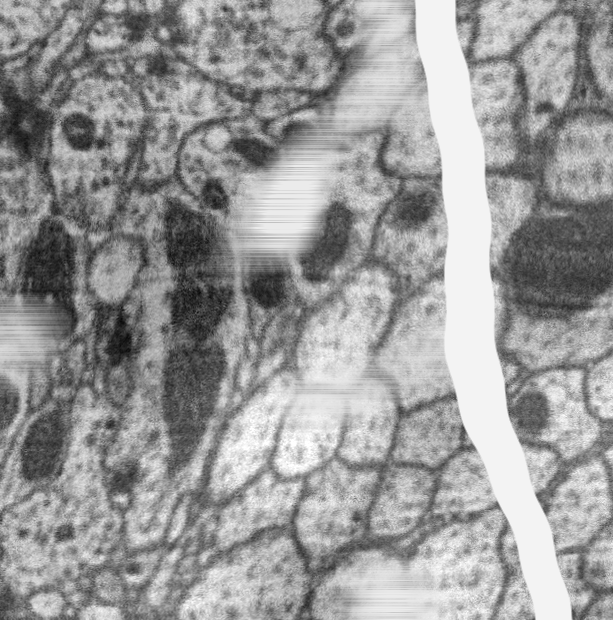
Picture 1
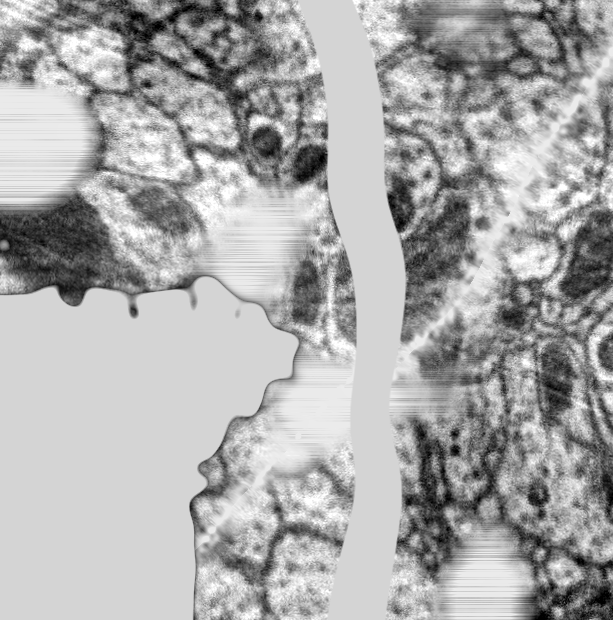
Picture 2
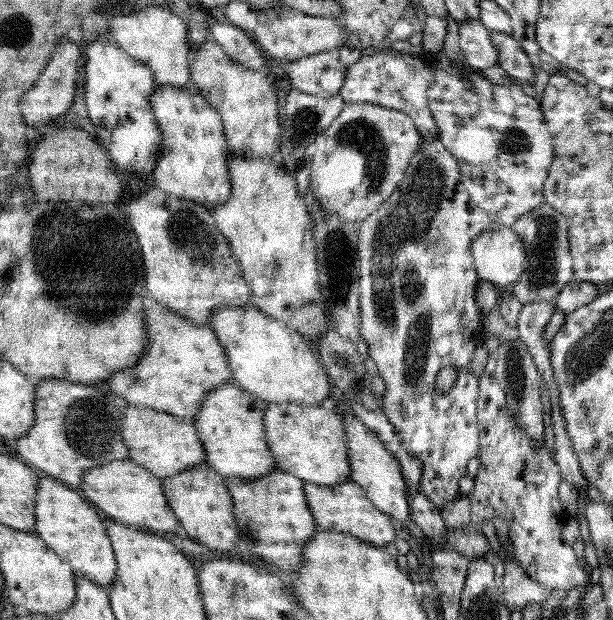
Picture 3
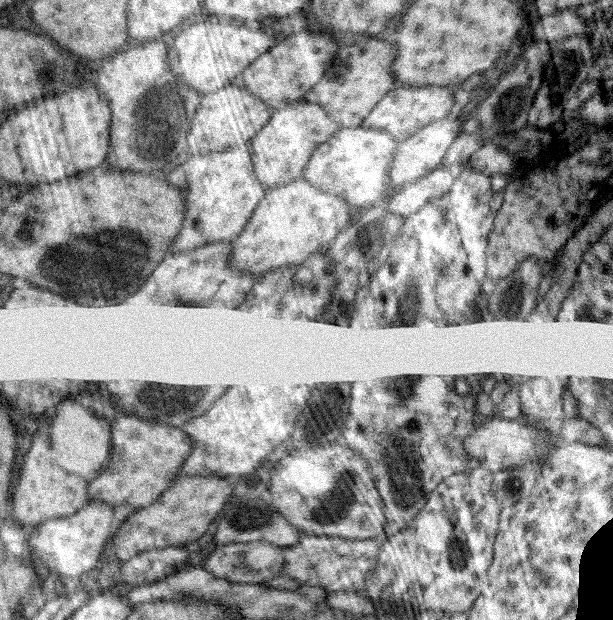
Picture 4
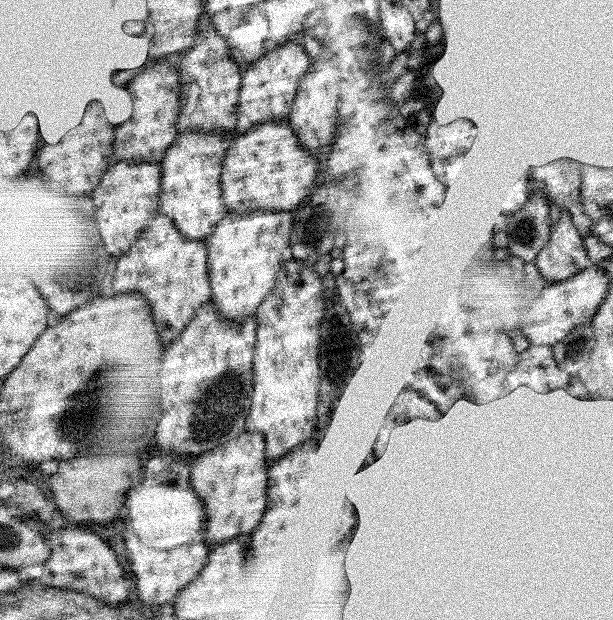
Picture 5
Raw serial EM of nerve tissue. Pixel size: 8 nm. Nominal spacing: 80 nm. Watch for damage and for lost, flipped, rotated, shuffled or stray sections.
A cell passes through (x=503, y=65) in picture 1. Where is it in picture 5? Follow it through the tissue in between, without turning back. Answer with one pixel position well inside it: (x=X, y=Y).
(x=233, y=478)

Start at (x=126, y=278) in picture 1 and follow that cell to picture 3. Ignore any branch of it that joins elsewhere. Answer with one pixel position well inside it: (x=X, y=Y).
(x=499, y=255)

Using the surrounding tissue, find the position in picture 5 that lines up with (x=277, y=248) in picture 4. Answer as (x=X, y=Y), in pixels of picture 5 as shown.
(x=244, y=293)

